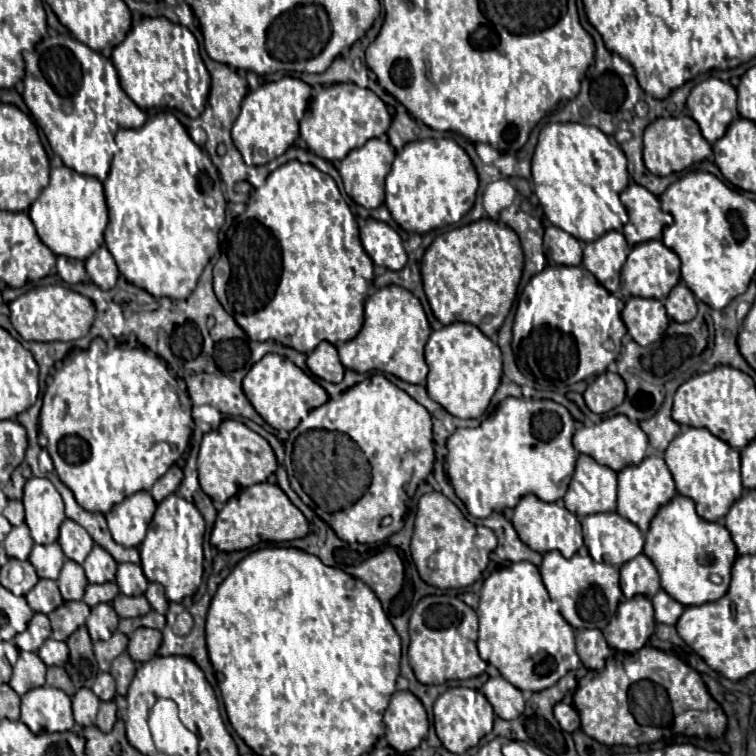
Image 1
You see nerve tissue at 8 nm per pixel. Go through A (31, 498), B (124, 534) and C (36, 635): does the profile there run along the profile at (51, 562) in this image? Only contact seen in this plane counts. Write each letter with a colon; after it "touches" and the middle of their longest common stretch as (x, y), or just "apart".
A: touches (46, 543)
B: apart
C: apart

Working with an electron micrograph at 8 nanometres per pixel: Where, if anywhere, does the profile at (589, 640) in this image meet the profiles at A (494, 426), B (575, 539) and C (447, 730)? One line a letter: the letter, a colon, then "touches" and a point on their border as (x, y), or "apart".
A: apart
B: apart
C: apart

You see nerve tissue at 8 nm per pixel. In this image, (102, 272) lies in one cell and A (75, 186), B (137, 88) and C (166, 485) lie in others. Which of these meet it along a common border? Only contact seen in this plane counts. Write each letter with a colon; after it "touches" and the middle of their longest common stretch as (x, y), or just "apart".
A: touches (93, 252)
B: apart
C: apart

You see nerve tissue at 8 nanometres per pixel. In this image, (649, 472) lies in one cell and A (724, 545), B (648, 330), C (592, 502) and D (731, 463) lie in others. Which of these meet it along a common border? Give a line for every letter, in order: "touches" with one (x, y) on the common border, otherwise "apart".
A: touches (657, 511)
B: apart
C: touches (616, 491)
D: touches (671, 473)

